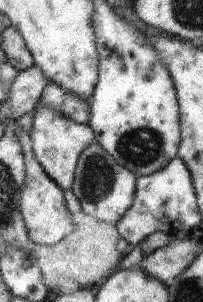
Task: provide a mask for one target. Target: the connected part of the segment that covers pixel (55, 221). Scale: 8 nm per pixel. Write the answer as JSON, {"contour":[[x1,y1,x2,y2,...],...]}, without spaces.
{"contour":[[23,130,20,136,27,166,25,167,23,187,20,190,19,207,24,217,24,223,27,225,29,240,33,242,34,247,60,243,75,228,71,213,66,207,64,190,44,171,43,165,36,159,30,136]]}

